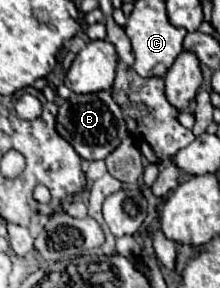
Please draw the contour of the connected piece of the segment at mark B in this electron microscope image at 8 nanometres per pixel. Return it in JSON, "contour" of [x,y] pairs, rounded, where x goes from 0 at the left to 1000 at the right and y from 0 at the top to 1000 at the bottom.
{"contour":[[[482,313],[427,319],[427,326],[327,326],[309,347],[282,347],[264,368],[264,396],[255,396],[255,458],[382,556],[473,556],[582,472],[555,382],[518,354],[509,326]]]}

